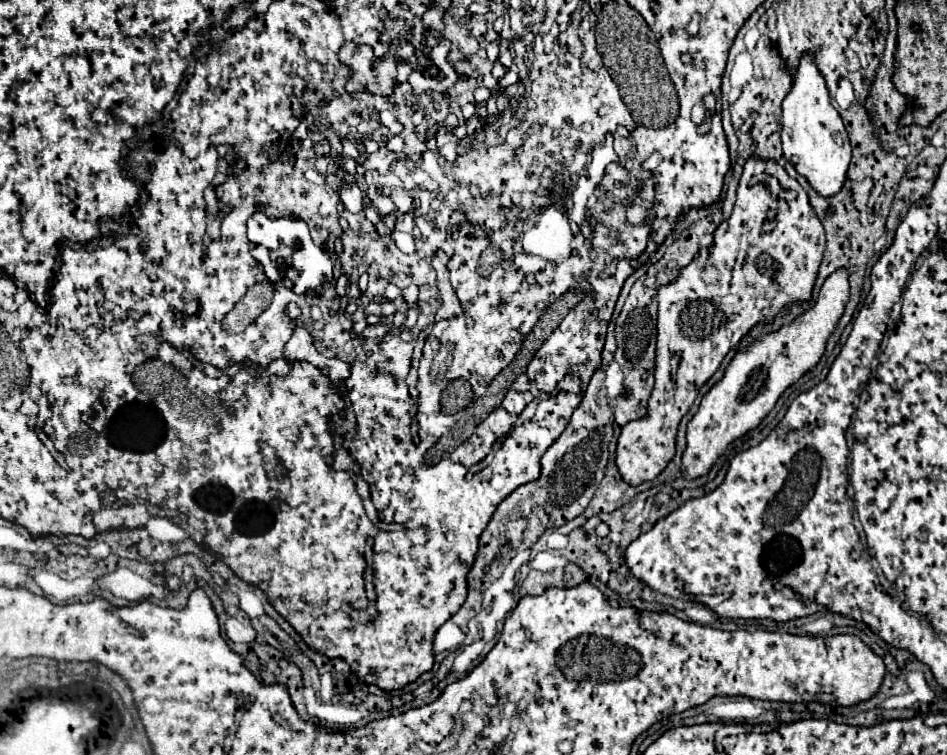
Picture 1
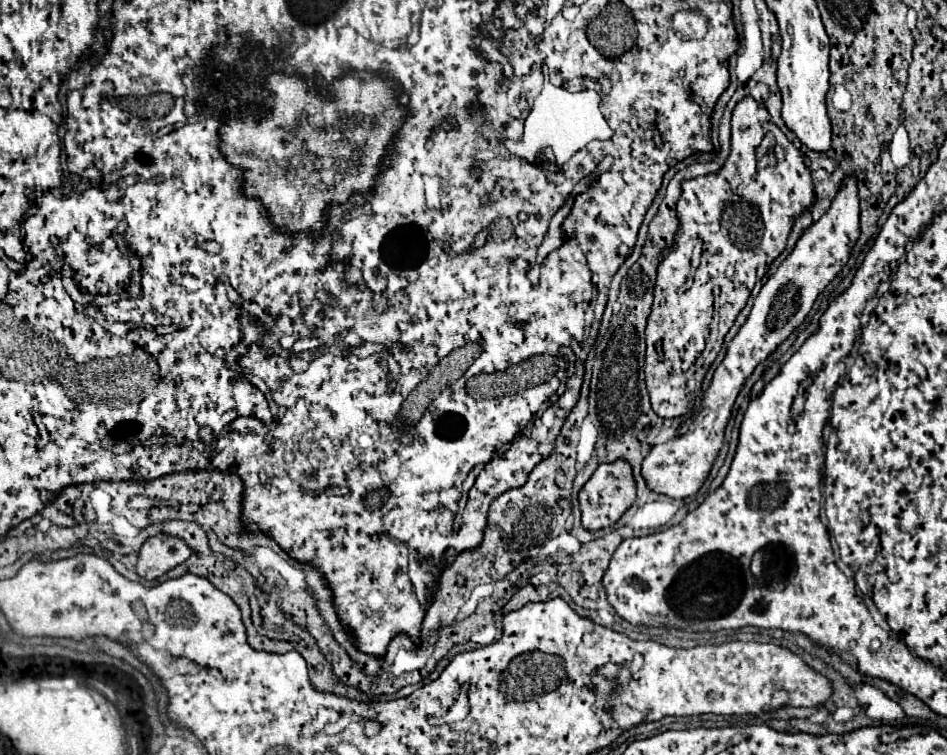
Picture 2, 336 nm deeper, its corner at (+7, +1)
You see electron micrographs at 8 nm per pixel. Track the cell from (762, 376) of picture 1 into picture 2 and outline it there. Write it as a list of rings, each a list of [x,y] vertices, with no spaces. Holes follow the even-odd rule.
[[[846,179],[844,187],[836,195],[826,215],[804,231],[794,251],[782,261],[778,271],[762,285],[746,323],[728,343],[726,357],[714,371],[712,383],[702,399],[700,411],[676,429],[676,437],[662,445],[654,445],[648,457],[644,459],[642,475],[652,491],[664,493],[672,499],[684,499],[694,495],[704,485],[712,469],[712,463],[724,443],[724,429],[742,385],[754,373],[754,369],[762,361],[766,361],[768,355],[774,353],[776,347],[794,333],[794,329],[798,329],[804,323],[818,295],[848,263],[850,251],[856,245],[858,237],[860,207],[856,183],[854,179]]]

